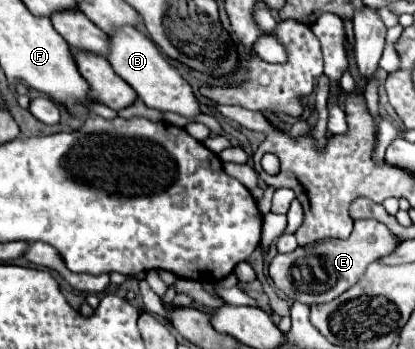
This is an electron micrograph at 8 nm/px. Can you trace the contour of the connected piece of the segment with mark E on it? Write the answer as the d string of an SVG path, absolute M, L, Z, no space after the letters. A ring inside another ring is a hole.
M375 219L355 221L355 229L349 239L323 239L305 247L297 247L293 253L275 255L269 263L269 275L277 289L285 293L291 301L299 303L329 303L339 297L343 291L353 287L359 277L365 273L367 265L389 255L399 241L393 233Z

